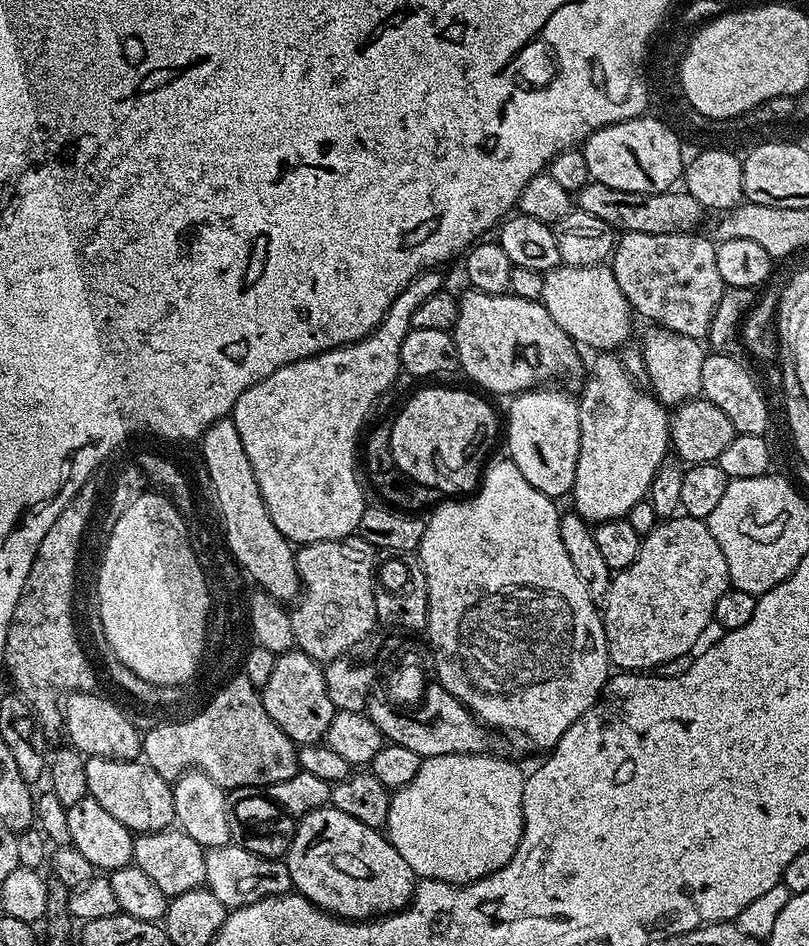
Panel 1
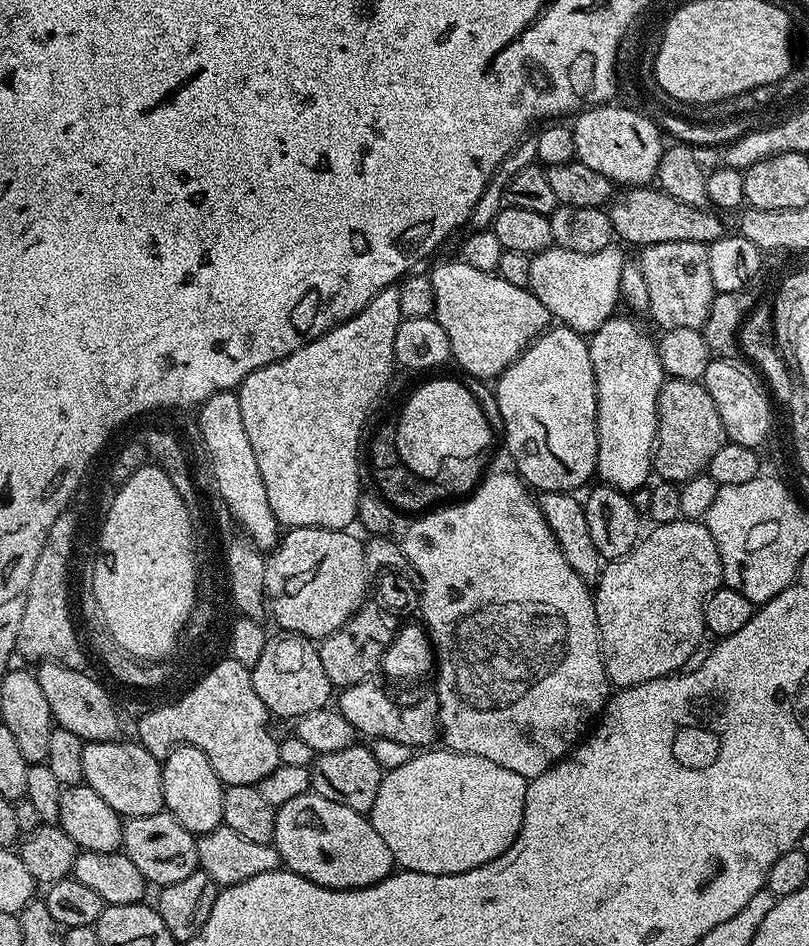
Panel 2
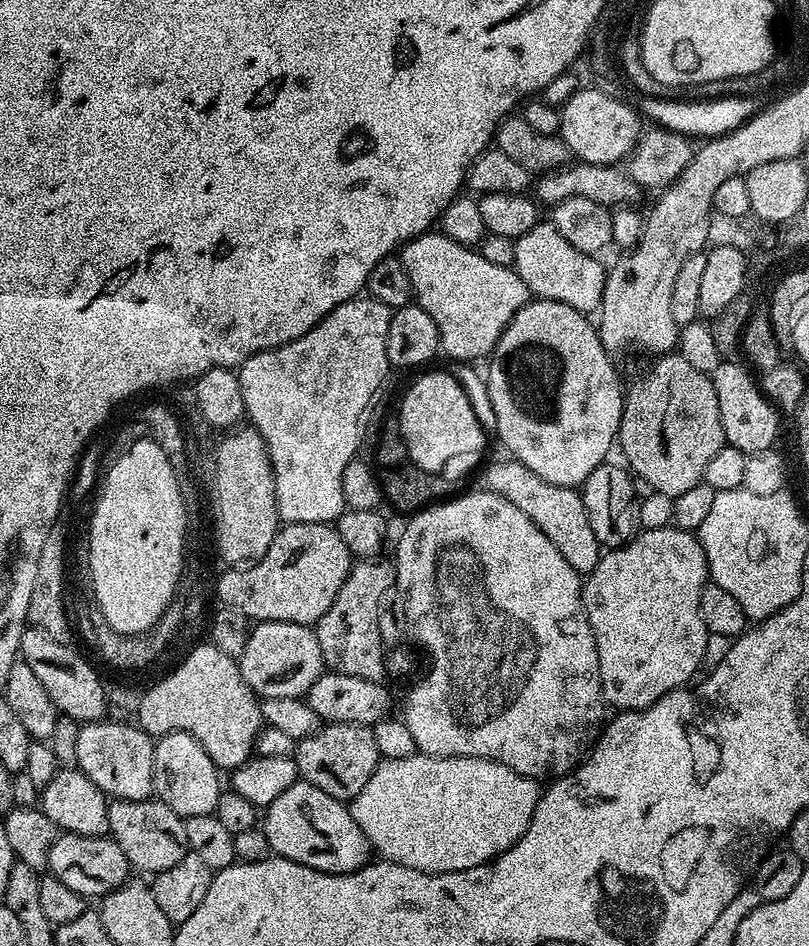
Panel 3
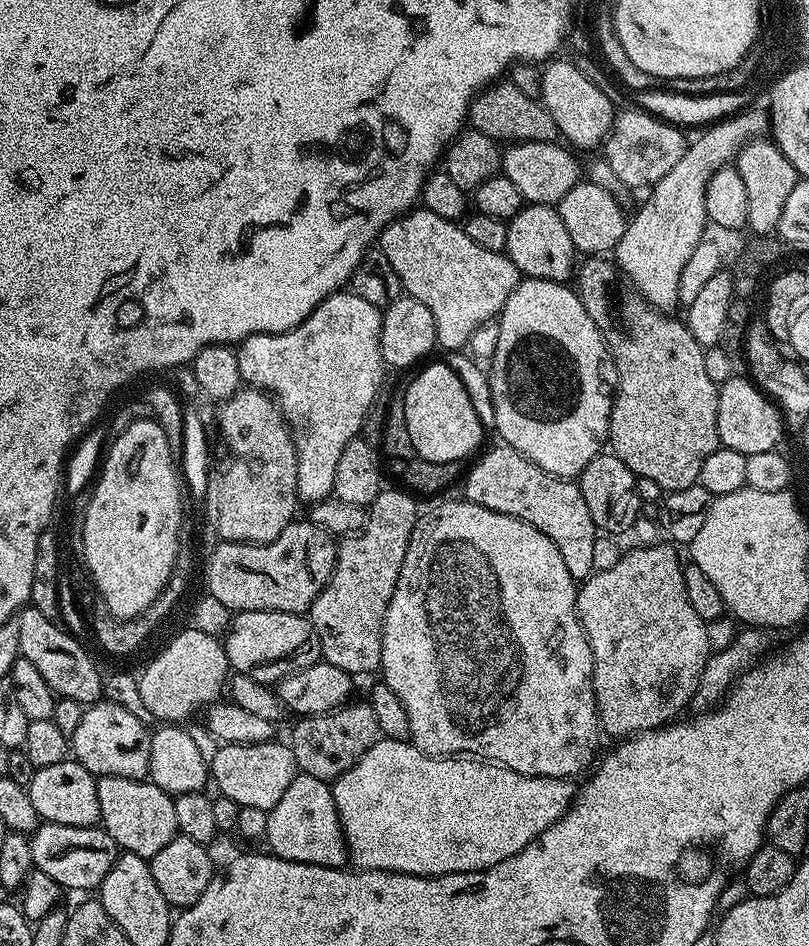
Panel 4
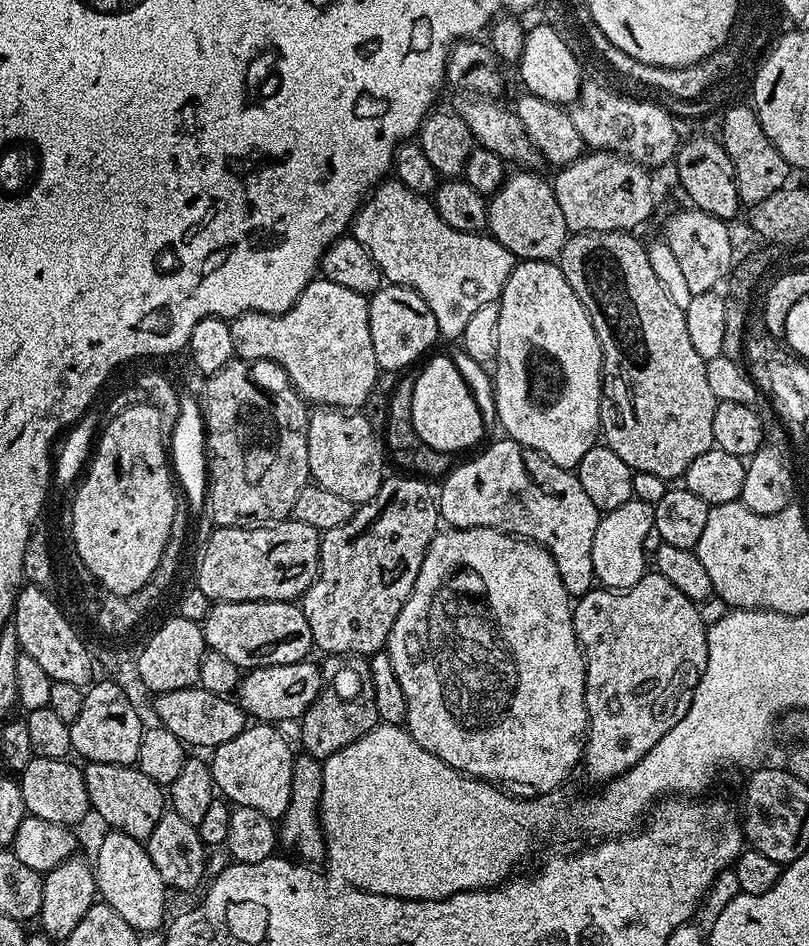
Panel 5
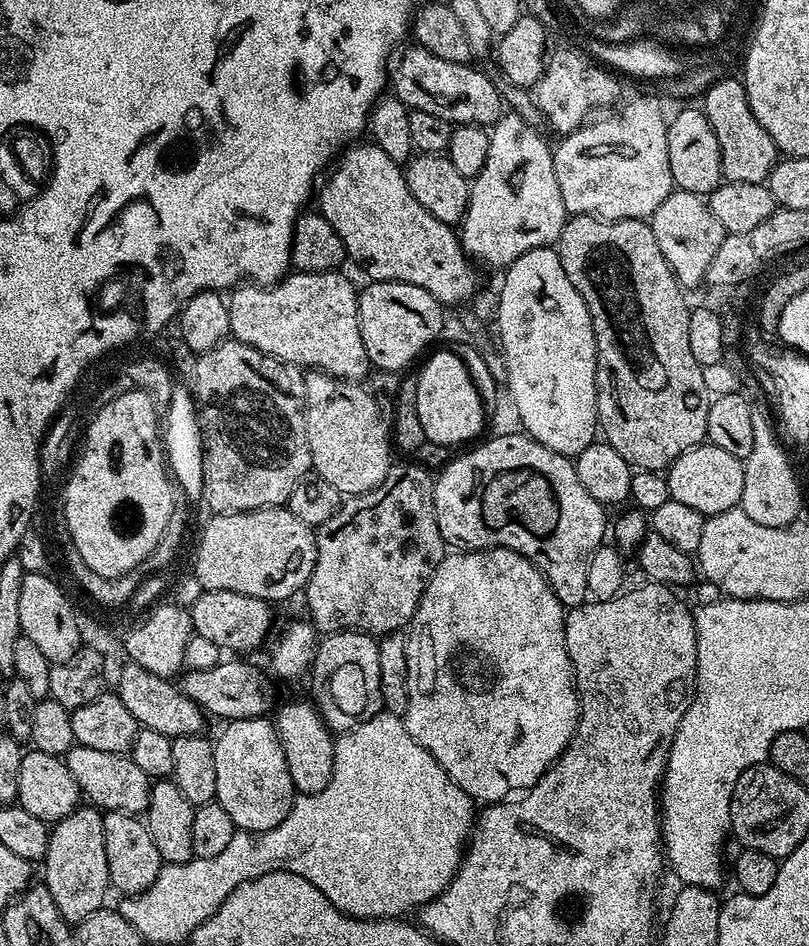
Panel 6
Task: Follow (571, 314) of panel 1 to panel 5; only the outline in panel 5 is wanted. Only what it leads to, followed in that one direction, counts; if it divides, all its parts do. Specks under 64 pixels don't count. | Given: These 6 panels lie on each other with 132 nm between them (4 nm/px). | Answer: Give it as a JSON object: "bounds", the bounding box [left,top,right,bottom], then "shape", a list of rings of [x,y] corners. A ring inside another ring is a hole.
{"bounds":[487,170,569,260],"shape":[[[516,170],[505,179],[504,184],[496,192],[495,196],[488,200],[488,227],[487,231],[500,243],[510,250],[513,256],[520,260],[551,260],[559,257],[562,246],[569,238],[569,230],[566,226],[566,218],[558,212],[558,198],[554,194],[551,183],[542,177],[536,176],[532,170]]]}

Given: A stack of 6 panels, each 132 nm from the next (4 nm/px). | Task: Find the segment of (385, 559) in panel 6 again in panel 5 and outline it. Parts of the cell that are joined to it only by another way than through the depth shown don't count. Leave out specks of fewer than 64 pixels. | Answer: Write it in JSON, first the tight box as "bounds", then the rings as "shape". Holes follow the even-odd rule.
{"bounds":[302,474,438,658],"shape":[[[412,474],[407,475],[389,475],[385,479],[383,486],[378,490],[378,494],[374,494],[374,498],[370,498],[370,502],[357,507],[355,514],[350,518],[350,522],[342,522],[342,526],[334,526],[334,530],[325,532],[320,537],[320,568],[316,571],[316,577],[312,585],[304,591],[302,607],[306,614],[306,622],[310,622],[313,645],[317,649],[321,648],[322,651],[329,652],[332,656],[364,656],[363,658],[371,658],[374,653],[381,651],[387,645],[388,635],[394,626],[394,618],[398,618],[402,606],[406,606],[406,598],[410,598],[410,594],[414,590],[418,570],[422,570],[422,558],[426,554],[428,544],[438,531],[438,500],[433,489],[432,492],[428,489],[430,484],[427,479],[417,478]]]}

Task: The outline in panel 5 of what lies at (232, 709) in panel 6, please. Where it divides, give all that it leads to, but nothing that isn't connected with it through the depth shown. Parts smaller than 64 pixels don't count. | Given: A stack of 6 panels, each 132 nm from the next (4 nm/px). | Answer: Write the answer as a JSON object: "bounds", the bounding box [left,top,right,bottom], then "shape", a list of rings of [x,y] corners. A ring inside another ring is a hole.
{"bounds":[238,659,322,722],"shape":[[[307,659],[286,666],[266,666],[245,671],[238,685],[240,707],[256,722],[299,721],[304,711],[316,701],[322,687],[320,672],[312,663],[311,659]]]}

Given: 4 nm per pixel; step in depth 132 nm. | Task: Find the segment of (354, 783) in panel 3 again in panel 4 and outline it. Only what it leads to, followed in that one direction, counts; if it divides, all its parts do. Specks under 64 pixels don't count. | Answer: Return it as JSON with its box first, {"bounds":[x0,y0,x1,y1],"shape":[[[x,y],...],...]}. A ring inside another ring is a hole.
{"bounds":[290,702,380,781],"shape":[[[349,702],[332,712],[323,712],[321,716],[305,716],[295,721],[292,728],[290,747],[296,767],[303,775],[319,780],[334,781],[343,772],[350,770],[366,750],[376,743],[380,736],[378,722],[374,722],[374,710],[367,702]]]}

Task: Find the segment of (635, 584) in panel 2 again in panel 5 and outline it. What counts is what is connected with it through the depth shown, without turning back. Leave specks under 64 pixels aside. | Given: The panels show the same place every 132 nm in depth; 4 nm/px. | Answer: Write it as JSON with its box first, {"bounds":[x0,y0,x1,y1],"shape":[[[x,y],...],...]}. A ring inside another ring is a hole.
{"bounds":[572,570,708,782],"shape":[[[655,570],[649,571],[647,575],[644,576],[634,587],[628,588],[624,591],[611,591],[603,586],[593,587],[592,591],[588,593],[587,596],[579,597],[575,601],[574,607],[572,609],[572,621],[574,622],[574,630],[576,631],[576,637],[580,643],[580,648],[584,652],[584,664],[588,668],[586,670],[586,706],[588,707],[588,741],[584,743],[584,754],[582,757],[583,763],[586,765],[588,763],[588,772],[593,776],[594,779],[600,780],[599,782],[607,782],[610,780],[615,780],[617,776],[621,776],[626,770],[630,770],[632,765],[636,763],[637,759],[641,756],[645,756],[648,753],[648,747],[652,745],[653,740],[657,740],[661,732],[665,732],[668,725],[672,724],[677,720],[680,715],[684,712],[685,708],[690,706],[692,701],[692,689],[700,681],[701,671],[706,666],[706,658],[708,657],[708,629],[702,626],[700,628],[700,616],[696,612],[692,612],[694,608],[694,601],[690,598],[686,598],[682,594],[682,590],[674,590],[674,585],[665,580],[661,580],[659,574]]]}

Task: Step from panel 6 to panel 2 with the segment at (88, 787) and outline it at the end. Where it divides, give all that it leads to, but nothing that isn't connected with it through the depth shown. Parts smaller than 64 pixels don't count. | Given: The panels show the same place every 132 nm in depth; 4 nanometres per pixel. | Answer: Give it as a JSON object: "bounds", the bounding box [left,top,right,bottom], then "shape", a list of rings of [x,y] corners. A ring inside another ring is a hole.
{"bounds":[122,812,198,886],"shape":[[[167,812],[134,816],[124,820],[122,830],[122,851],[124,855],[142,870],[145,881],[149,885],[163,886],[182,882],[182,878],[190,878],[198,870],[196,858],[196,836]]]}

